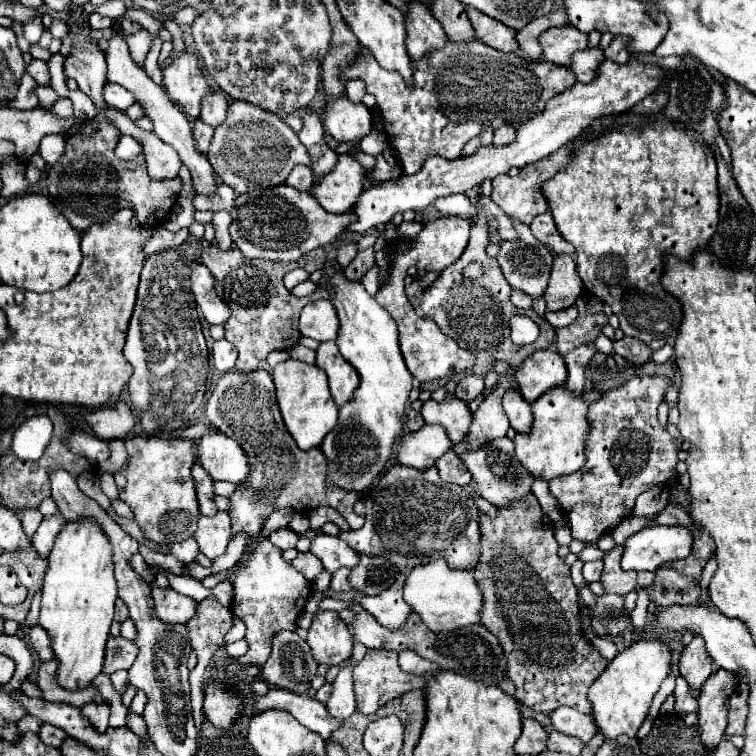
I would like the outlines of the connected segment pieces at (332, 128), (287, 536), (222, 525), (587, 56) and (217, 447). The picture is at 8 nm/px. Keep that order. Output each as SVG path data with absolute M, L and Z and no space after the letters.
M341 94L327 100L321 118L327 134L339 142L355 142L355 146L371 130L371 110L363 102L351 102Z
M279 528L279 530L275 530L275 532L271 534L271 542L273 542L277 548L281 548L281 550L285 550L285 548L295 548L295 546L297 546L297 540L299 540L299 536L297 536L291 528Z
M219 510L215 516L201 514L199 526L195 532L195 540L199 544L199 550L211 560L221 556L231 540L229 528L231 528L231 520L229 520L227 512Z
M587 48L585 52L575 52L571 56L571 70L579 82L589 82L595 78L599 64L605 60L601 48Z
M209 432L197 440L195 460L213 480L241 484L249 476L249 462L241 446L221 432Z

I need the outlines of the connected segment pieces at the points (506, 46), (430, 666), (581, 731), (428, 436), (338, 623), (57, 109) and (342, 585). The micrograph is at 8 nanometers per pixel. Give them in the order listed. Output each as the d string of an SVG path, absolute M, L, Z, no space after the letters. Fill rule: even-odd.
M467 8L467 16L473 24L475 38L489 44L491 48L497 48L501 52L517 52L519 44L515 40L515 32L511 28L505 28L505 24L485 16L477 8Z
M405 650L399 654L399 666L409 672L409 674L417 674L417 676L423 676L425 672L433 672L437 670L439 666L429 662L429 660L423 660L419 654L411 652L411 650Z
M561 706L561 708L553 710L549 714L549 718L551 718L553 730L557 730L561 734L577 736L577 738L581 738L585 742L589 742L597 734L597 730L593 728L593 716L581 714L577 710L573 710L573 708Z
M425 424L421 430L407 432L401 436L401 446L395 458L401 466L425 470L431 468L435 460L445 454L451 446L453 444L441 426Z
M317 610L309 628L307 644L311 646L317 664L339 666L349 660L353 652L353 638L347 630L347 624L339 618L337 612L331 610Z
M59 98L59 100L53 104L51 112L57 114L59 118L71 118L71 114L73 114L73 104L71 104L71 100L67 100L67 98Z
M345 568L337 570L337 572L333 574L333 578L331 578L331 588L337 590L337 592L349 590L351 586L349 586L349 582L347 582L347 576L349 576L349 570L345 570Z

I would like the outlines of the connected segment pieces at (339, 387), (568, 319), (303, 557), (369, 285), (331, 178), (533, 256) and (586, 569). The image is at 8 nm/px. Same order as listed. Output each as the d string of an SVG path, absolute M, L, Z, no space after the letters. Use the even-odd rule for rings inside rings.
M321 342L319 344L317 366L327 372L331 396L333 396L337 408L341 408L345 402L349 402L355 388L359 386L357 370L347 364L347 360L341 356L335 342Z
M569 306L569 308L559 310L559 312L547 312L545 318L553 328L563 328L563 326L569 326L577 318L577 308Z
M301 552L293 562L291 562L293 566L295 566L295 570L299 570L309 582L313 582L315 580L315 576L323 570L323 564L317 560L317 556L313 556L311 552Z
M375 264L365 276L363 276L363 286L365 286L365 290L369 292L369 294L375 294L377 290L379 290L379 272L381 272L381 268Z
M349 152L339 154L335 168L321 176L317 184L313 184L313 198L333 214L349 212L359 198L365 184L365 174L361 164Z
M521 240L501 242L497 262L505 280L531 296L541 296L547 288L553 254L545 246L527 246Z
M595 560L595 562L585 562L585 564L583 564L583 578L585 578L587 582L599 580L601 572L603 572L603 560Z

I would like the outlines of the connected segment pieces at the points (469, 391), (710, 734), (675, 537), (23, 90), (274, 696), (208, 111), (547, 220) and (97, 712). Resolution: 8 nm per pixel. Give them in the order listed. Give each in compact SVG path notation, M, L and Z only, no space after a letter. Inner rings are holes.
M467 374L465 378L461 378L461 380L457 382L457 390L455 390L455 394L457 394L461 400L469 402L469 400L473 400L475 396L479 396L483 390L485 390L483 378L473 376L473 374Z
M717 668L715 674L703 684L699 702L699 732L703 746L711 752L721 740L727 726L727 704L735 690L735 674Z
M649 526L625 540L621 558L623 570L655 572L663 562L683 560L689 556L693 536L683 526Z
M25 74L23 80L21 80L21 86L19 86L19 94L15 96L11 108L15 108L15 110L31 110L31 108L37 108L39 106L39 100L37 100L35 88L37 88L37 82L29 74Z
M271 688L267 696L259 696L257 702L255 702L255 708L257 710L261 710L261 708L285 710L285 712L293 714L303 726L321 734L325 740L341 724L339 720L335 720L327 714L327 708L319 700L303 696L303 694L285 692L285 690L279 690L279 688Z
M213 90L207 96L203 96L203 100L201 100L201 116L199 118L215 128L217 124L221 124L221 120L225 120L227 104L229 104L227 96L221 90Z
M549 212L537 216L529 226L531 226L533 236L535 236L539 242L543 242L545 246L553 248L555 254L569 254L569 256L575 256L575 248L573 248L569 242L565 242L565 240L561 238L561 234L559 234L557 228L555 228L553 216L551 216Z
M89 702L81 708L81 712L85 712L85 716L89 716L89 720L93 720L93 724L97 724L97 728L101 728L101 732L105 732L105 728L109 726L109 714L111 714L109 704Z

